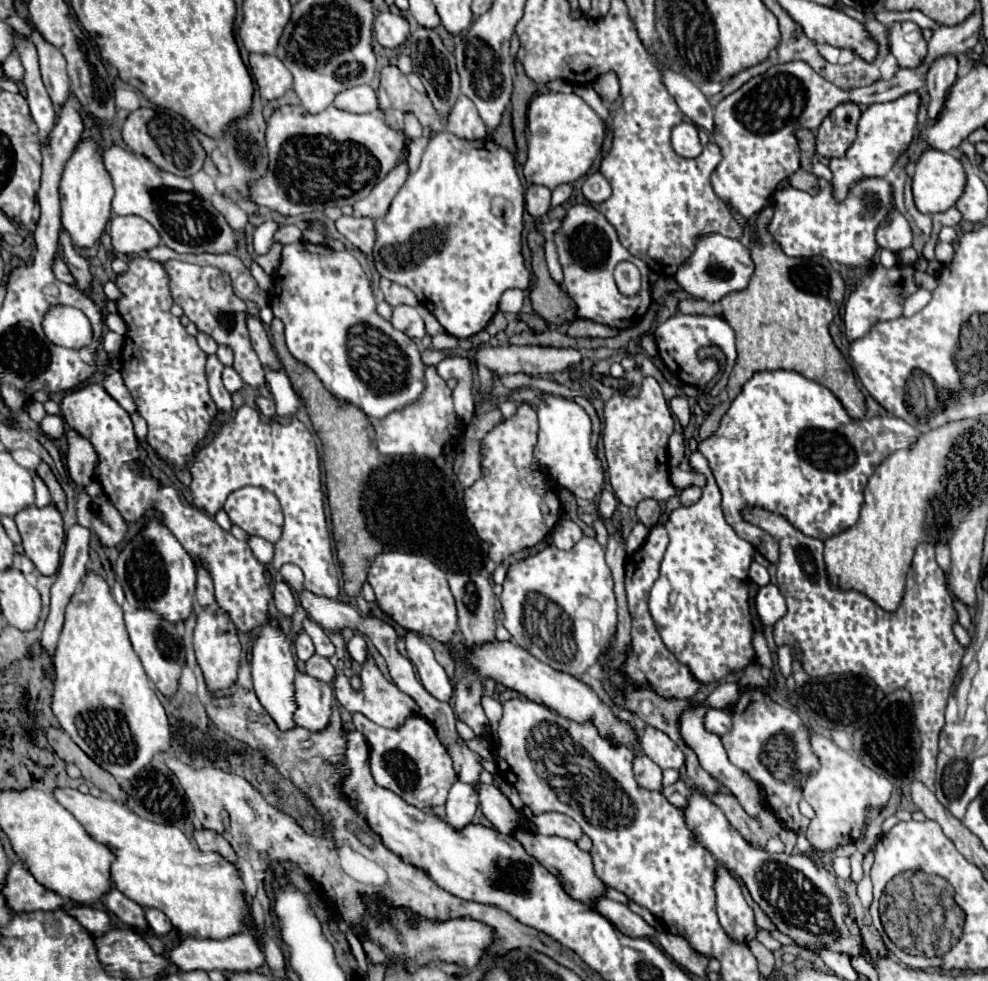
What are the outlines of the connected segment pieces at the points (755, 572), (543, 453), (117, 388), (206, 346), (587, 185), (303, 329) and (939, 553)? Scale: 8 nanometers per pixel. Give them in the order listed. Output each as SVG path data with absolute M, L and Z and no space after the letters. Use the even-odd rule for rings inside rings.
M752 562L752 566L750 566L750 580L756 582L758 586L766 586L770 582L768 570L764 566L760 566L758 562Z
M546 396L538 404L536 412L540 424L536 458L540 460L540 464L544 464L548 474L552 474L556 484L568 488L576 498L594 500L604 488L604 470L602 460L596 456L592 448L590 416L584 412L582 406L562 396Z
M110 362L106 364L104 376L102 376L102 386L106 388L106 392L108 392L126 412L136 412L136 404L134 404L130 392L124 388L124 382L122 382L120 372L114 370L114 366L112 366Z
M200 332L196 338L198 338L198 344L200 344L200 348L202 348L206 354L214 354L214 352L218 350L218 344L216 344L216 340L214 340L210 334L206 334L206 332Z
M596 172L596 174L588 174L588 176L584 178L582 192L584 192L584 196L586 196L588 202L600 204L600 202L604 202L604 200L610 198L610 192L612 192L612 190L610 190L608 180L606 180L600 172Z
M300 242L300 244L288 244L282 248L282 260L280 260L280 266L278 270L272 274L274 278L274 288L270 290L270 308L274 312L276 318L280 318L284 322L284 328L286 328L286 346L290 350L290 354L306 364L308 368L314 370L314 374L322 380L324 388L334 394L338 400L344 400L348 404L354 404L358 406L366 416L370 418L380 418L380 416L386 416L388 412L394 412L396 408L404 408L404 404L412 404L412 400L416 400L416 396L420 396L420 392L424 390L424 364L420 362L420 352L414 344L414 340L410 340L408 336L404 336L404 332L398 332L392 328L392 324L388 320L384 320L378 312L376 312L376 302L374 302L374 296L372 296L372 288L370 288L370 280L366 276L366 272L362 270L362 266L358 264L358 260L348 252L348 250L342 250L342 252L336 252L332 248L326 248L324 244L310 244L310 242Z
M936 542L936 562L944 572L948 572L948 568L950 568L950 546L946 542Z

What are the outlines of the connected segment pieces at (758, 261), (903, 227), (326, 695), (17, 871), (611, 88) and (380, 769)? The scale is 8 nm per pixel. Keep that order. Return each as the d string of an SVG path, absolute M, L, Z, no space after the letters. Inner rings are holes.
M754 242L750 248L752 260L754 260L754 274L748 282L748 288L742 292L730 292L728 296L724 296L720 302L716 304L704 304L700 300L688 298L682 300L678 304L678 312L682 314L706 314L716 312L716 316L724 318L736 332L736 346L738 346L738 358L736 364L732 368L726 392L728 398L732 400L742 386L752 378L754 372L760 370L794 370L810 380L816 380L818 384L824 384L826 388L832 388L832 394L844 404L846 412L852 418L862 418L866 414L866 404L864 404L864 396L856 386L856 378L852 368L848 366L848 362L842 358L840 350L836 348L836 344L830 338L828 326L834 317L838 314L838 307L844 303L844 295L846 285L840 274L832 268L832 264L824 258L790 258L786 256L780 246L776 242Z
M894 208L888 216L888 224L878 228L876 234L876 242L880 248L888 248L896 254L900 254L902 250L912 246L912 232L910 226L906 222L906 218Z
M296 670L294 700L296 700L294 712L296 724L312 732L318 732L328 724L332 706L336 704L330 684L320 682L302 670Z
M20 862L8 870L2 896L6 900L6 908L12 914L36 912L36 910L56 910L64 904L64 898L46 890L42 884L34 880L28 868Z
M606 72L606 74L600 74L594 82L592 82L594 90L600 94L600 98L604 102L612 102L618 92L620 92L620 84L618 84L618 76L614 72Z
M354 712L352 724L358 732L366 736L366 742L370 746L370 770L376 784L396 792L408 804L420 810L428 810L446 802L448 790L458 780L458 776L454 772L454 762L446 746L438 740L434 726L424 716L414 714L406 718L406 722L400 728L390 730L376 726L364 714Z

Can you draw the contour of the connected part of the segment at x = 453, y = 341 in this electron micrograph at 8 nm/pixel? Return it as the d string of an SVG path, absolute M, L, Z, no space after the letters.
M446 332L432 336L432 348L436 348L436 350L454 350L456 346L458 346L458 338L448 336Z

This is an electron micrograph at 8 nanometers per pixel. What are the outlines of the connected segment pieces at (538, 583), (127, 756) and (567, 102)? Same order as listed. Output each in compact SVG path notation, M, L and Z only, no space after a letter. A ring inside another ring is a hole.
M582 538L570 550L558 550L556 546L548 546L534 556L526 556L514 562L504 580L504 592L500 596L500 604L504 610L504 628L512 634L512 640L536 656L540 662L548 664L558 672L566 672L572 676L582 676L598 658L604 644L616 632L616 598L612 592L612 576L610 568L604 562L604 548L596 542L596 538Z
M86 572L80 590L72 596L66 608L66 622L54 652L54 690L52 710L64 732L106 772L114 778L132 778L140 772L154 754L168 750L170 746L170 724L150 680L136 656L128 632L124 626L122 608L114 602L110 588L102 576ZM84 716L84 736L80 734L78 720Z
M548 92L530 102L528 108L528 160L522 168L528 184L542 184L554 190L558 184L576 182L592 166L602 150L604 122L600 116L574 92Z

